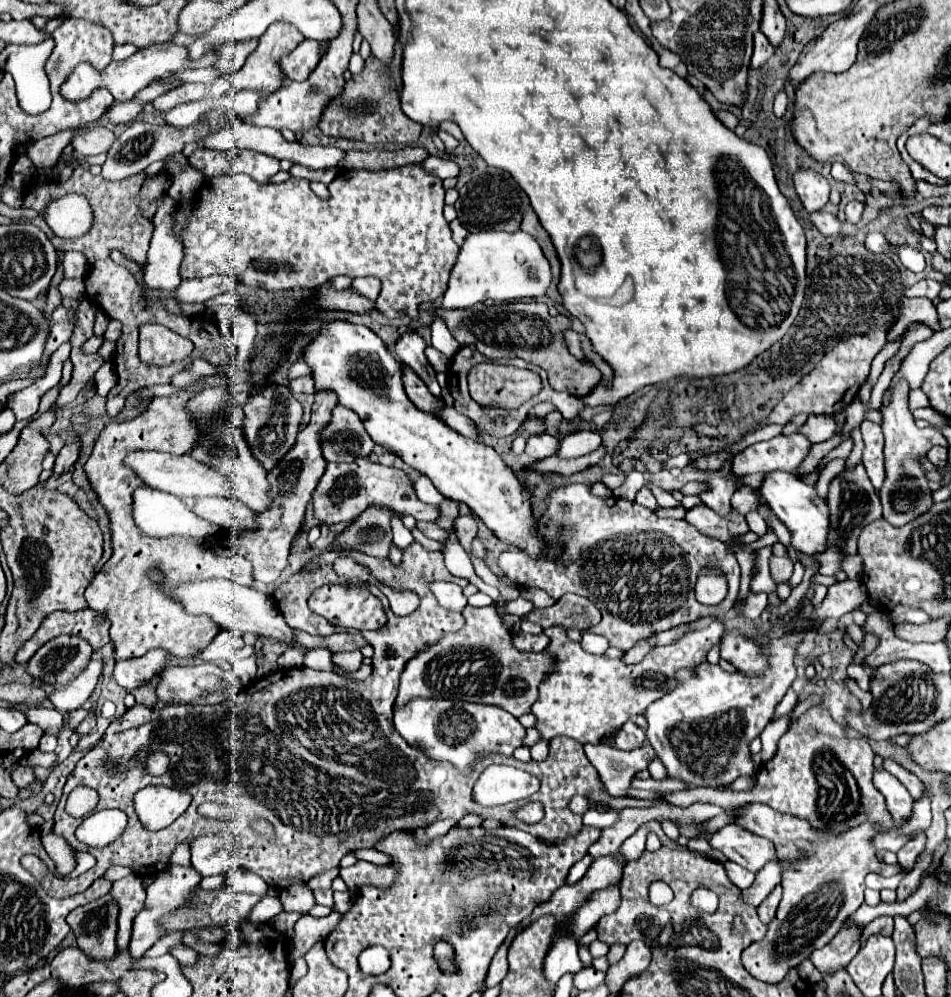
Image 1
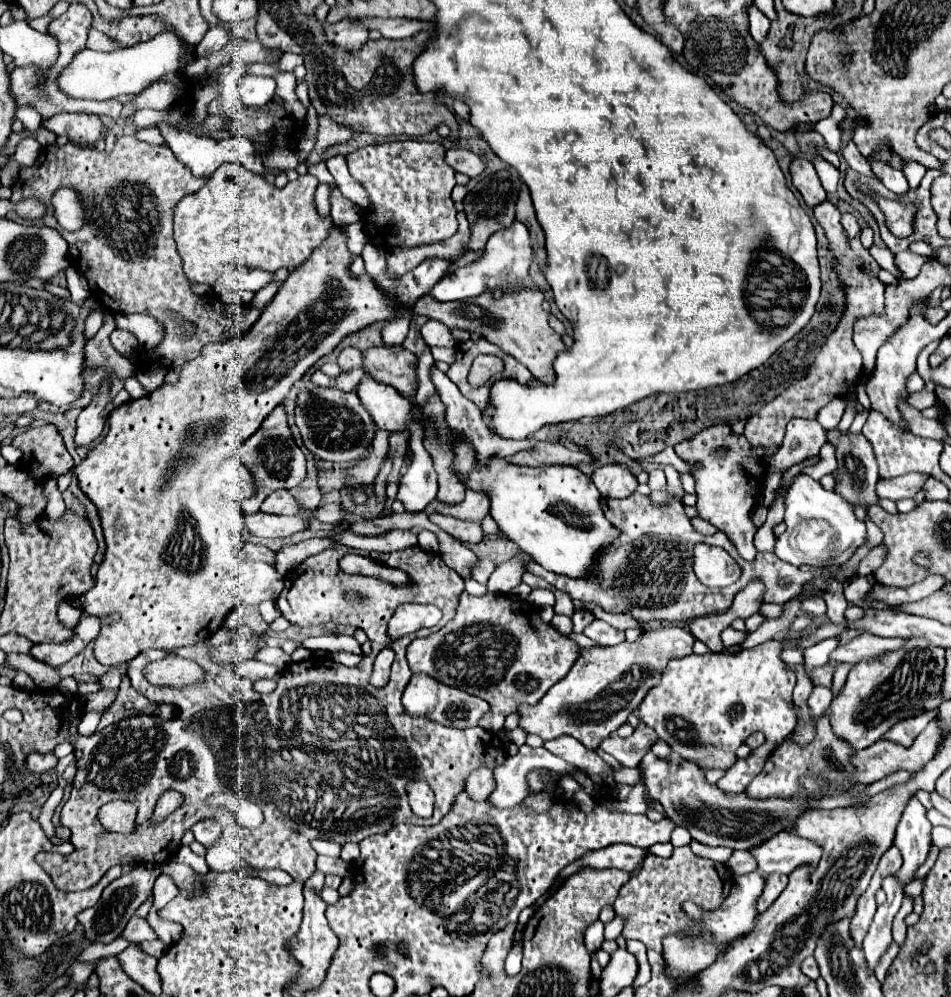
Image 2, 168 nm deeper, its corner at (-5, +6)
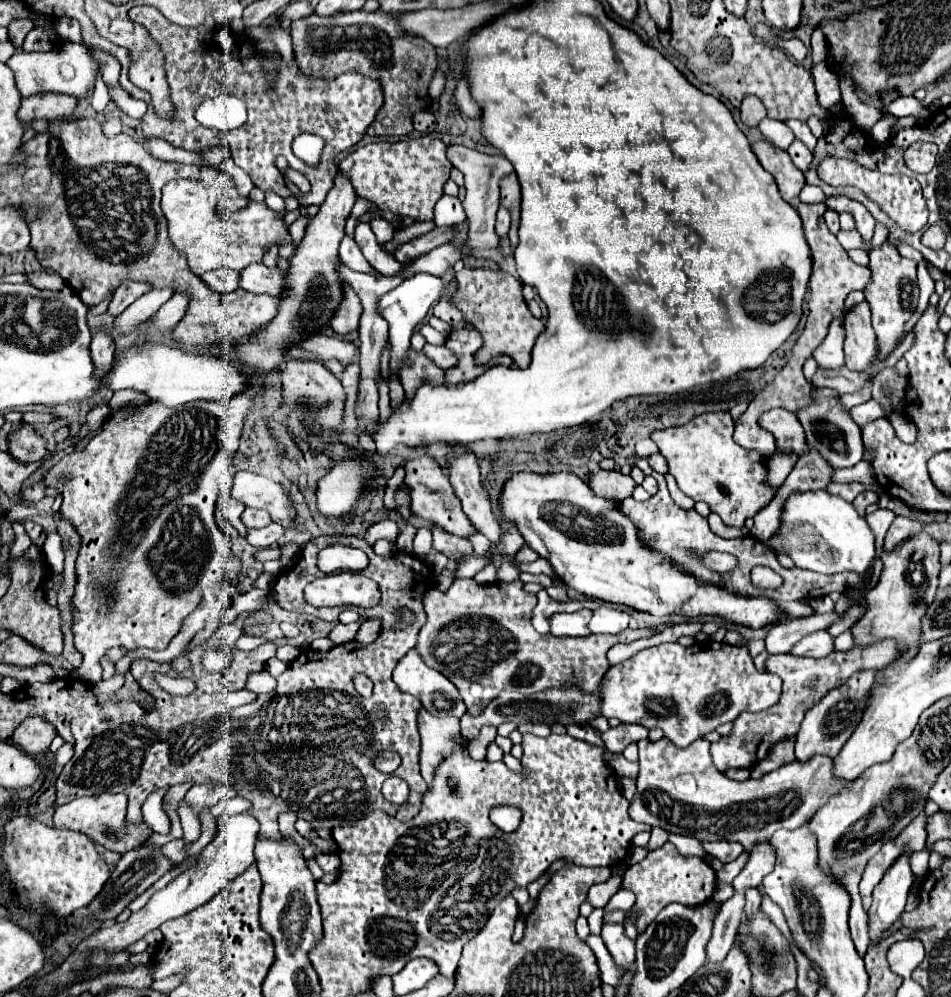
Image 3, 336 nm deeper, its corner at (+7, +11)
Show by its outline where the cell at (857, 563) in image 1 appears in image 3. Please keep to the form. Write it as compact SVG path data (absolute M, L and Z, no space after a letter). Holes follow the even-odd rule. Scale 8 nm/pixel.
M831 482L827 486L827 492L837 494L841 498L847 498L849 502L853 502L855 496L865 490L869 490L869 484L861 484L861 482Z

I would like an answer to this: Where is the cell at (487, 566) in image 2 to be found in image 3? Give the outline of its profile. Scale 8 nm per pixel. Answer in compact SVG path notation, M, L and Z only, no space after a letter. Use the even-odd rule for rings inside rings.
M431 526L433 532L433 548L437 552L473 552L473 546L467 538L457 538L443 532L439 526Z

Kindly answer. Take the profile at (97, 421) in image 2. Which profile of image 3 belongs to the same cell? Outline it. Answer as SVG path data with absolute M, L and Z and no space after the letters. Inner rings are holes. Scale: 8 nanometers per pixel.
M105 330L95 332L93 340L91 340L91 358L93 358L95 368L97 368L99 374L107 372L107 368L113 362L113 354L115 354L113 338Z

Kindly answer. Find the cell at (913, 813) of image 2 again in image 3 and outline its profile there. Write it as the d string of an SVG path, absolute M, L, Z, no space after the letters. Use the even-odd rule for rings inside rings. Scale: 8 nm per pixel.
M903 854L883 876L883 880L873 890L873 904L869 908L869 938L871 944L881 944L883 932L891 930L895 920L905 908L909 888L913 884L913 874L909 868L909 856Z

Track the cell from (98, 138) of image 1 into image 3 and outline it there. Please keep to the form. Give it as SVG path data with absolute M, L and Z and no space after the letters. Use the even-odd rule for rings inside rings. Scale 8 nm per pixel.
M33 94L29 98L23 98L19 108L19 118L23 118L23 122L33 122L37 118L49 122L61 120L69 118L75 106L77 106L75 98L65 94Z

